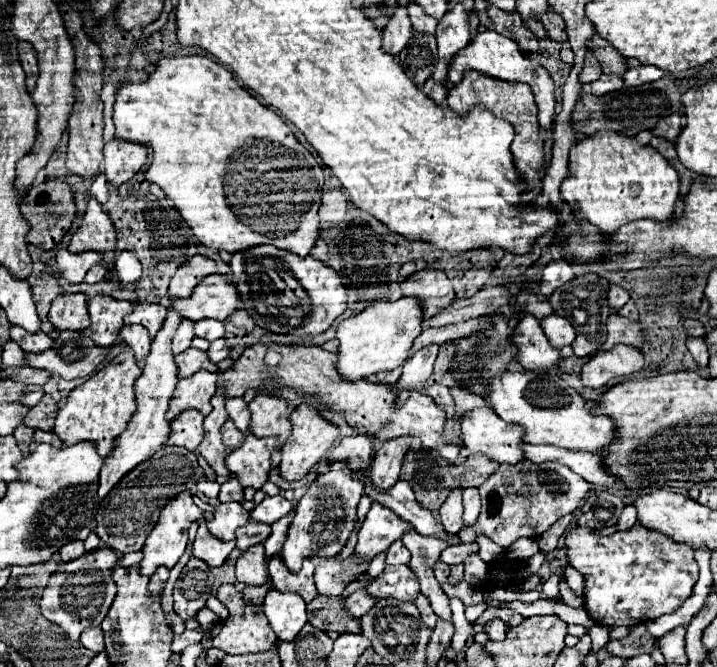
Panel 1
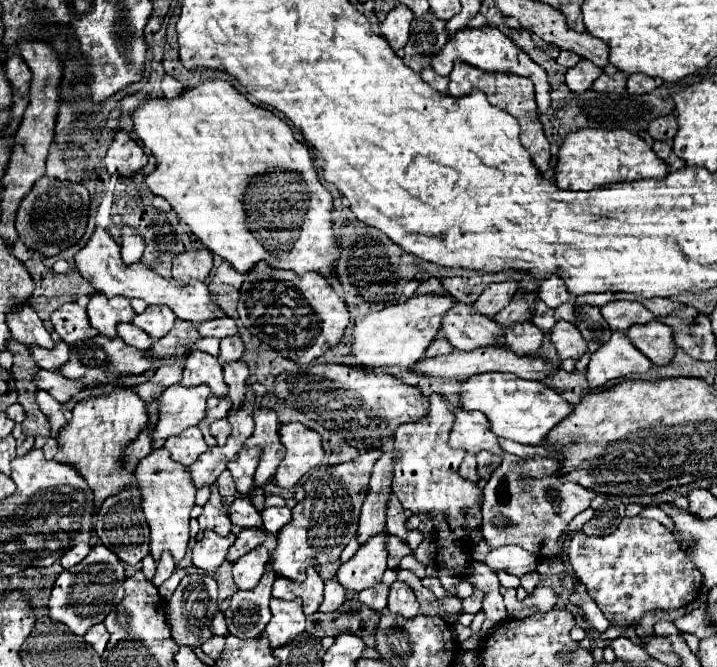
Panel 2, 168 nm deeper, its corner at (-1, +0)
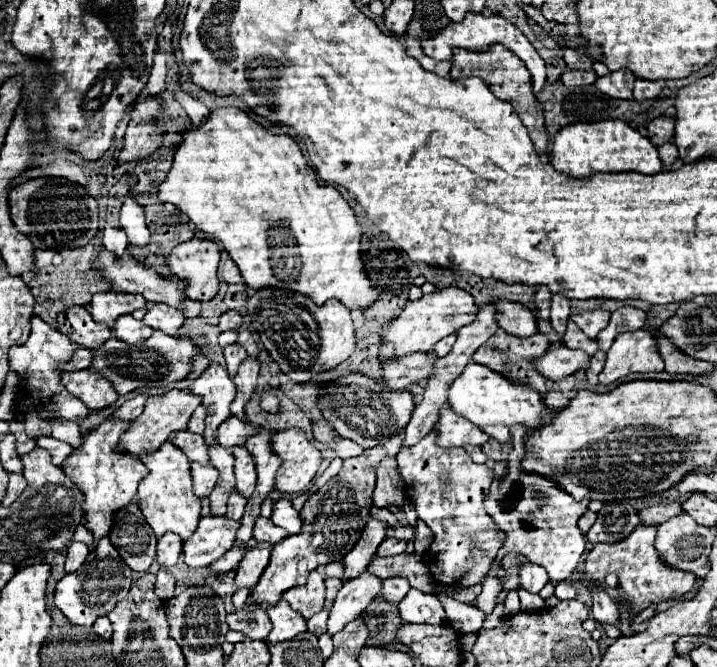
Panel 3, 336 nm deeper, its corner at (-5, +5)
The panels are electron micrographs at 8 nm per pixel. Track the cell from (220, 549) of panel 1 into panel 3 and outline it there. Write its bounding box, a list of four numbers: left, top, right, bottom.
[184,517,240,567]

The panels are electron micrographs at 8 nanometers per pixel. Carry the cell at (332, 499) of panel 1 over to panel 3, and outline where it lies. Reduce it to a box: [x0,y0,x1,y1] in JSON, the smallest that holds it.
[248,447,386,607]

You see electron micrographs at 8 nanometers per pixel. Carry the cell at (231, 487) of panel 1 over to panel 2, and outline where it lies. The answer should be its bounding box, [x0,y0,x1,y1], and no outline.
[230,496,262,528]

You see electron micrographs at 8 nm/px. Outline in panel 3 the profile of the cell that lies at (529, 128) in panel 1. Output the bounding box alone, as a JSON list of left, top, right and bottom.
[450,45,548,153]

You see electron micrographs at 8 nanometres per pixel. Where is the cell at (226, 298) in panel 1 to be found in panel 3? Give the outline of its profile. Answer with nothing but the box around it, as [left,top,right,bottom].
[98,249,184,309]

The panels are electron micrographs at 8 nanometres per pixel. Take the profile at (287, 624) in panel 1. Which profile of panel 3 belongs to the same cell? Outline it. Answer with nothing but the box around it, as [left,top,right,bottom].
[268,599,306,643]

